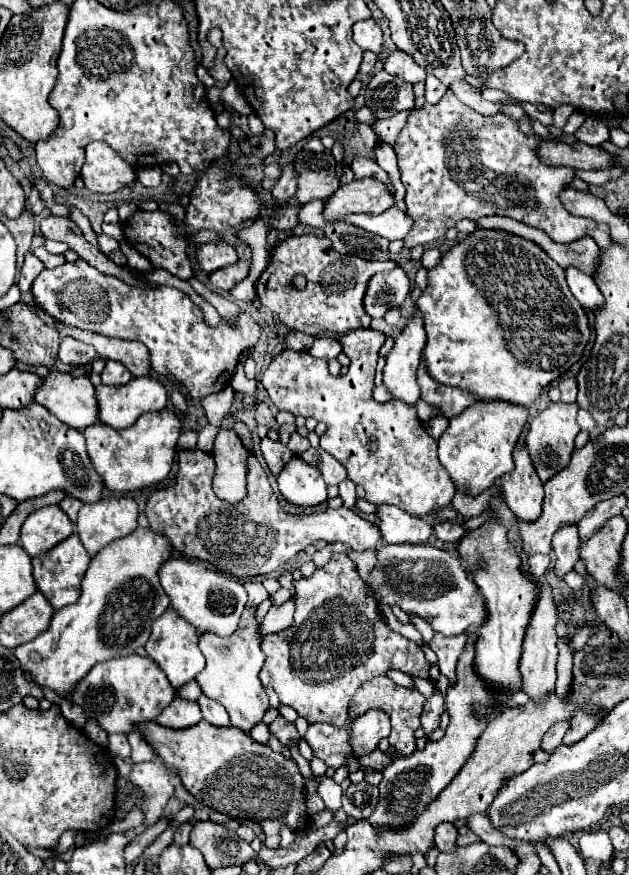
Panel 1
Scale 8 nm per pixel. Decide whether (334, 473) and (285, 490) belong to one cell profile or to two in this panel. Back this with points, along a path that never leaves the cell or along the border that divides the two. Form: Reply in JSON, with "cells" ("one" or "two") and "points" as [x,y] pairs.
{"cells":"two","points":[[299,455],[301,461],[320,471],[321,477],[323,477],[327,486]]}

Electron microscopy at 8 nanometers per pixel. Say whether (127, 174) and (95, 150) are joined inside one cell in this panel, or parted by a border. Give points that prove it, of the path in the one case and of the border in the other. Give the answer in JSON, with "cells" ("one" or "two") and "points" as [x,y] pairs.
{"cells":"one","points":[[111,162]]}

